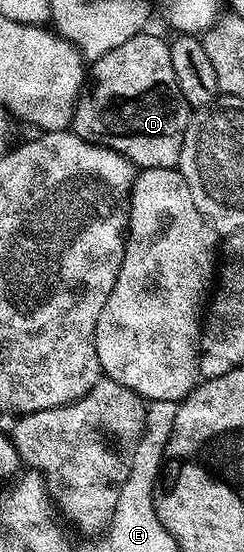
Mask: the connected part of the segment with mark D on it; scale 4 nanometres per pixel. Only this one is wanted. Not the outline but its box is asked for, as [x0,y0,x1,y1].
[72,32,192,170]

